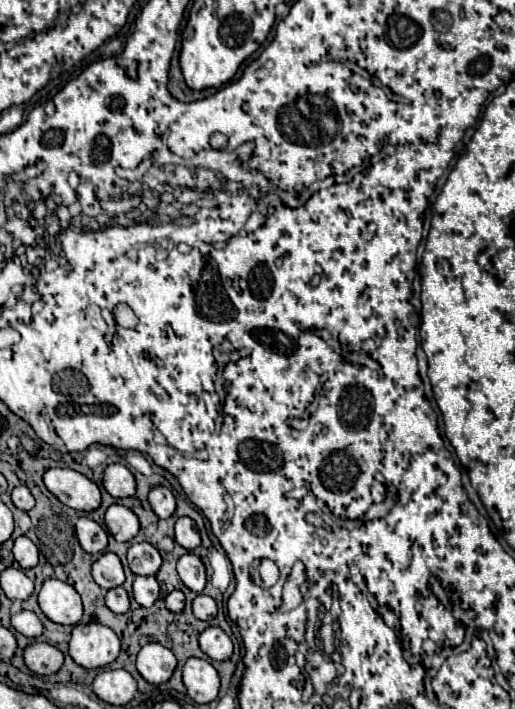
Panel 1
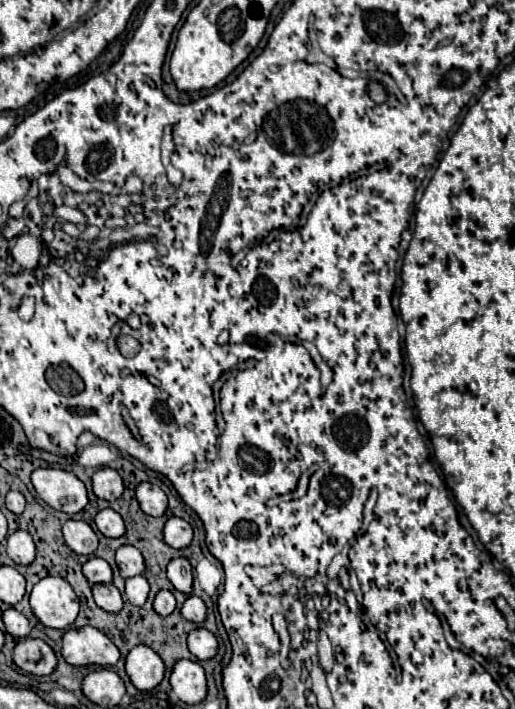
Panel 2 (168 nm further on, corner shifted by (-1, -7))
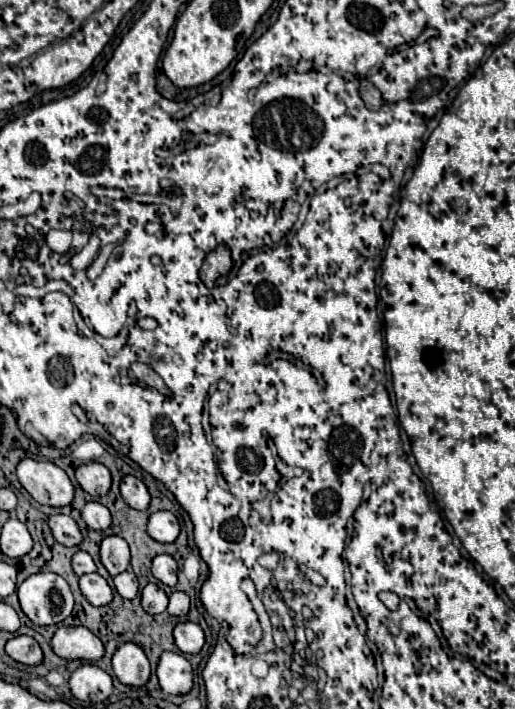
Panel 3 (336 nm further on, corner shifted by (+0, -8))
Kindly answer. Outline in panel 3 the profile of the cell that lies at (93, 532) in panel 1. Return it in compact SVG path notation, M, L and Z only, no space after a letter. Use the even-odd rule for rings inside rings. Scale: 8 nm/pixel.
M52 514L52 516L48 516L48 526L50 526L56 542L60 542L64 546L78 546L82 542L82 534L70 516Z

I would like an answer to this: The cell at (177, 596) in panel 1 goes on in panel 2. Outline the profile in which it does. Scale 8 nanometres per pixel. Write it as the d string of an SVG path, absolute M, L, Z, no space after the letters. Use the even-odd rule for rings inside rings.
M159 591L157 593L157 597L155 597L155 601L153 601L153 609L159 613L159 615L171 615L173 611L175 611L175 607L177 607L177 601L175 601L175 597L173 597L173 593L171 591Z

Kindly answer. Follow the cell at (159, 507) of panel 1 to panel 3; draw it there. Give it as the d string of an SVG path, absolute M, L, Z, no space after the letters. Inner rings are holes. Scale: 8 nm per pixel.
M124 476L120 482L120 494L124 498L124 502L134 508L134 510L148 510L150 504L150 494L144 486L142 480L134 478L134 476Z

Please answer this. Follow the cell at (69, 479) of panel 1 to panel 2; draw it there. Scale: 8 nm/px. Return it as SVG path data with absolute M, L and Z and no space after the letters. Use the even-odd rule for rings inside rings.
M35 469L31 481L37 495L55 511L79 513L89 503L83 481L63 469Z

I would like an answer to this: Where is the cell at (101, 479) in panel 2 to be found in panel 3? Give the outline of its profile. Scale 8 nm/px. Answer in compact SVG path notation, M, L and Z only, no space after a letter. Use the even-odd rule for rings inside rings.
M98 462L78 466L76 480L82 486L82 490L88 492L92 498L100 498L110 490L110 472Z

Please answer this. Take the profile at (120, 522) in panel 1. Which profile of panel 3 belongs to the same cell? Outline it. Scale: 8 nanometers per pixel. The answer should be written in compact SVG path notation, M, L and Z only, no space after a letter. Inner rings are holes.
M86 502L82 508L82 520L94 530L106 530L112 522L110 510L100 502Z

